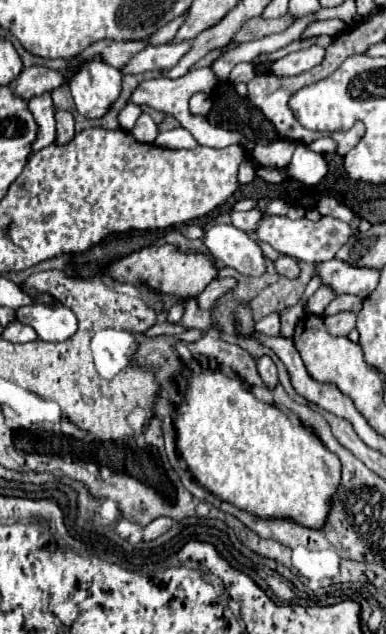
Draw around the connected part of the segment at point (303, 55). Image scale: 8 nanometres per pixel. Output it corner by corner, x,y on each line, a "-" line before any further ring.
313,44
313,46
305,48
305,50
297,50
293,54
287,54
285,58
275,60
269,66
255,64
255,72
257,74
271,72
275,76
295,76
295,74
301,74
301,72
311,70
313,66
321,64
323,62
323,56
325,56
325,48

